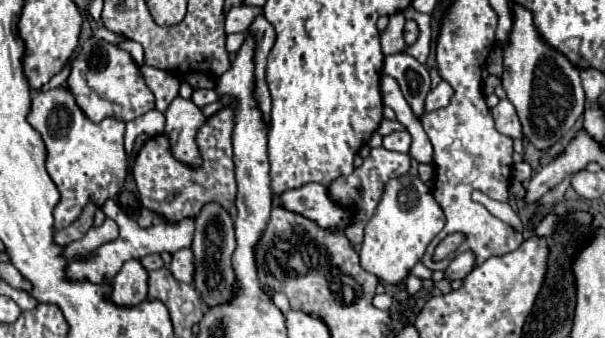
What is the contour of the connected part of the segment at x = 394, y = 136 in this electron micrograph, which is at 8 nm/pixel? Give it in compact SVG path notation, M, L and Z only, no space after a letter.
M393 131L391 135L383 137L383 147L389 151L399 151L399 153L409 153L411 147L411 135L407 131Z

